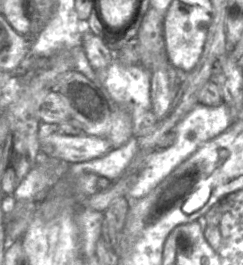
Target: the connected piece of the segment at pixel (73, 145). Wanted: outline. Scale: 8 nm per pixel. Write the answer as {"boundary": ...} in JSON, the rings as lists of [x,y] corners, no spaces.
{"boundary":[[[42,122],[38,139],[42,154],[67,163],[91,161],[113,149],[107,137],[65,135],[58,130],[58,125]]]}

